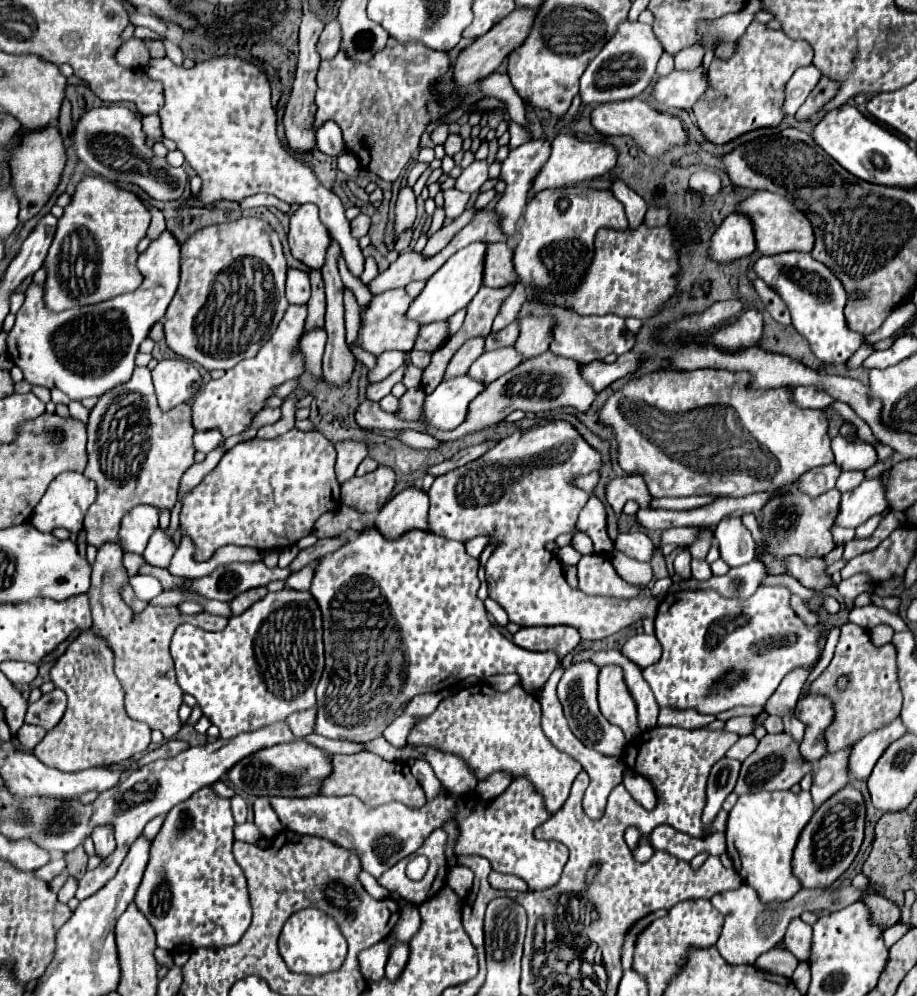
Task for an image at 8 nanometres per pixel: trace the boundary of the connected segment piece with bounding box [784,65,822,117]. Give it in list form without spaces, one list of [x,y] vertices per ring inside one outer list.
[[[814,65],[800,67],[792,75],[792,79],[786,85],[786,103],[784,103],[784,113],[786,115],[792,117],[800,109],[800,105],[806,101],[810,91],[818,85],[820,77],[822,77],[822,73]]]

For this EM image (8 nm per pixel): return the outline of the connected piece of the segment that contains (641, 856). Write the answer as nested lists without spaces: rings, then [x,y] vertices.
[[[640,837],[638,847],[636,847],[632,853],[634,853],[634,859],[636,859],[636,861],[640,861],[640,863],[648,861],[648,859],[654,855],[654,849],[652,849],[652,845],[650,845],[650,839],[648,839],[648,837]]]

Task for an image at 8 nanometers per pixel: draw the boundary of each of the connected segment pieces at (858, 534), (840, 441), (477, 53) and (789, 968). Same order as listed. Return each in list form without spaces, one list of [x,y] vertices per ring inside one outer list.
[[[886,509],[882,514],[872,516],[866,523],[857,527],[855,530],[855,537],[860,539],[870,536],[876,530],[884,515],[889,512],[890,509]]]
[[[836,435],[832,439],[832,451],[836,457],[836,463],[844,469],[844,471],[854,471],[854,469],[868,469],[872,467],[878,457],[876,451],[870,443],[864,441],[846,441],[842,435]]]
[[[514,9],[514,11],[512,11],[510,15],[506,15],[498,25],[494,25],[484,37],[476,39],[470,47],[466,47],[466,49],[460,53],[460,57],[458,57],[456,65],[454,65],[456,83],[458,83],[458,85],[470,85],[470,83],[476,83],[478,79],[484,79],[484,77],[488,77],[490,73],[494,73],[494,71],[500,67],[500,63],[502,63],[516,47],[520,47],[520,45],[526,41],[528,33],[530,33],[530,29],[532,29],[532,25],[534,25],[536,13],[538,13],[538,9]]]
[[[770,949],[764,955],[758,957],[756,967],[760,967],[762,971],[772,971],[772,973],[780,973],[784,977],[792,977],[794,969],[798,965],[798,959],[790,953],[790,951],[780,951],[780,949]]]

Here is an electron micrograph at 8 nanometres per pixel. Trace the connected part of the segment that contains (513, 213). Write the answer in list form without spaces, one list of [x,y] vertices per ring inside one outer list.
[[[532,139],[532,141],[524,143],[524,145],[520,145],[518,149],[510,151],[508,159],[504,161],[502,173],[500,173],[500,181],[506,183],[506,191],[504,191],[504,195],[500,197],[500,201],[496,203],[496,207],[494,207],[496,213],[502,215],[502,221],[500,221],[500,223],[502,223],[504,233],[514,235],[514,231],[516,231],[516,221],[522,217],[524,207],[526,207],[526,203],[528,203],[528,193],[530,193],[530,189],[532,189],[532,181],[534,181],[534,177],[540,173],[542,165],[548,161],[550,149],[552,149],[552,145],[550,145],[548,139]]]

